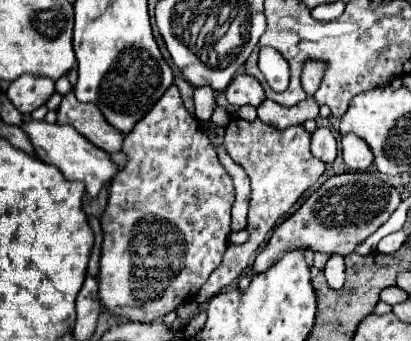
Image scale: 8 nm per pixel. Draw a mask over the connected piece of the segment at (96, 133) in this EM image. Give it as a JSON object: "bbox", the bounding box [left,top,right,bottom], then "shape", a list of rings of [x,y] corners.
{"bbox":[56,92,124,154],"shape":[[[72,92],[62,98],[56,124],[74,126],[74,130],[78,130],[94,146],[106,150],[108,154],[118,152],[122,148],[124,136],[118,130],[114,130],[110,124],[106,124],[98,106],[94,106],[90,102],[86,102],[86,104],[80,102]]]}

